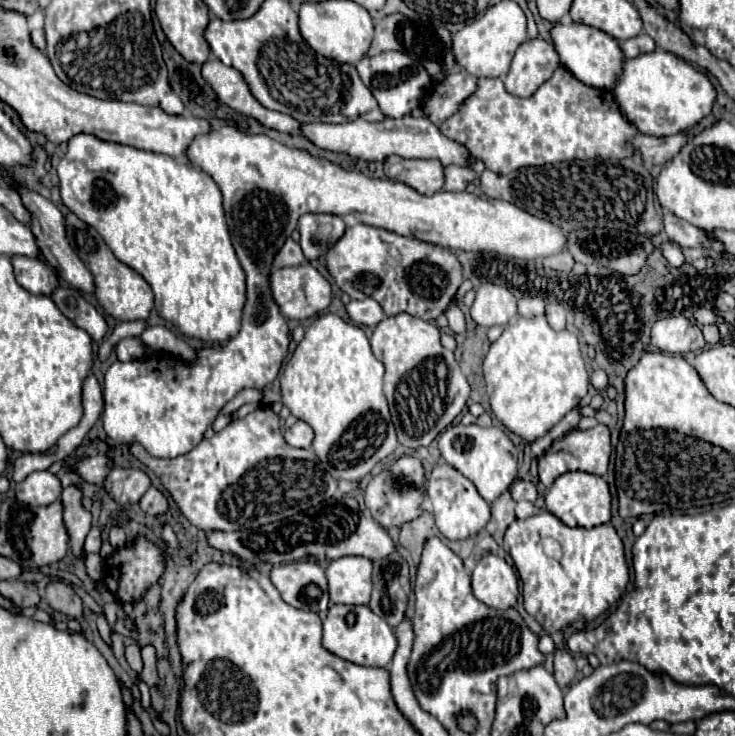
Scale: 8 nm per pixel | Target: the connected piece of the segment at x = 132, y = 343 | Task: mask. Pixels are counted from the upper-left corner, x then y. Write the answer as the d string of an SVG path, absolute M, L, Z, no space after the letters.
M130 337L130 339L122 339L118 345L116 345L116 355L120 361L134 361L142 355L144 351L144 345L138 337Z

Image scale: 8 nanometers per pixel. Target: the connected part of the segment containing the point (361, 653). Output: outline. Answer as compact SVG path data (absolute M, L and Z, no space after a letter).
M332 605L328 611L328 617L324 621L324 637L322 645L356 665L368 665L368 667L388 667L392 661L392 655L396 651L396 637L390 625L374 615L370 607L366 605Z

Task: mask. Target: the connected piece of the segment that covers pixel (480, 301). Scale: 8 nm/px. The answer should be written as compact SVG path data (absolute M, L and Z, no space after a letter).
M486 283L476 291L470 315L480 327L506 325L512 317L516 317L516 297L506 287Z

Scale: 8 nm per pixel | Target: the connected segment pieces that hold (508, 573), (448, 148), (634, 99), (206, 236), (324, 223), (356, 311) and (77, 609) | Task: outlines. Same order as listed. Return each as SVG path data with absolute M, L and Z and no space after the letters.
M484 555L472 571L474 597L492 609L510 609L518 603L518 577L498 555Z
M404 115L400 119L384 119L378 123L370 123L364 119L348 121L342 125L326 125L326 123L302 123L300 133L310 139L314 145L320 149L336 151L336 153L346 153L356 159L368 159L368 161L384 161L388 155L400 155L404 159L438 159L442 165L460 165L460 167L470 167L476 173L482 173L486 165L480 159L474 159L470 163L470 151L448 139L438 131L434 123L428 119L416 119L410 115Z
M668 51L642 53L622 63L620 77L614 87L616 103L622 115L644 135L668 137L692 129L712 111L716 91L706 75Z
M80 133L80 135L76 135L68 141L68 153L64 155L64 159L58 165L58 177L60 177L60 191L62 191L64 205L78 219L84 219L84 223L96 227L96 231L102 235L102 239L112 249L112 253L122 263L126 263L128 267L132 267L136 273L140 273L146 279L146 283L154 291L154 307L156 307L156 311L162 319L172 323L186 337L198 339L202 343L224 343L224 341L238 335L240 325L242 325L242 311L244 311L244 305L246 305L246 275L244 275L244 269L240 267L240 261L238 261L234 247L232 247L232 239L230 239L228 225L226 225L226 219L224 219L224 209L222 209L222 193L208 173L204 173L202 169L198 169L190 163L178 161L170 155L162 155L162 153L154 153L154 151L142 151L142 149L134 149L134 147L126 147L126 145L118 145L118 143L108 143L108 141L100 141L92 135Z
M318 213L318 215L302 215L300 223L300 247L306 255L306 259L320 259L320 255L332 247L332 243L336 243L336 239L340 239L340 235L344 233L346 225L338 215L326 215L326 213Z
M374 299L350 301L346 305L346 311L348 311L348 317L356 325L364 325L364 327L370 327L370 329L374 329L384 319L384 311L382 311L382 307Z
M54 581L46 587L46 595L44 599L48 601L48 605L54 609L54 611L60 611L68 617L82 617L82 599L74 593L72 587L68 587L66 583L62 581Z

